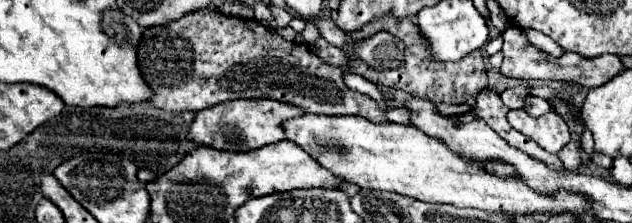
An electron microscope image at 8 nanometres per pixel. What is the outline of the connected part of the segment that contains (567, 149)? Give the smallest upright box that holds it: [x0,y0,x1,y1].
[558,128,582,170]

